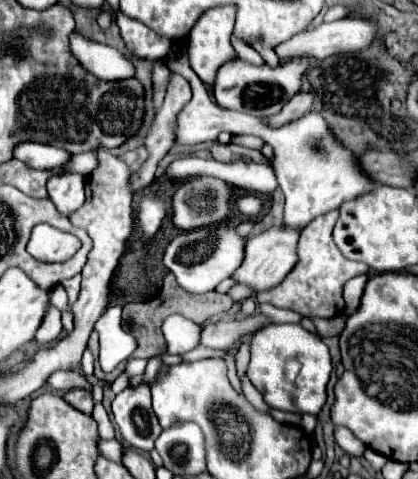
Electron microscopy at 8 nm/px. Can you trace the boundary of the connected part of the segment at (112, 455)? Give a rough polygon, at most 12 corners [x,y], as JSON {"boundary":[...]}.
{"boundary":[[97,440],[101,456],[121,462],[119,440]]}

